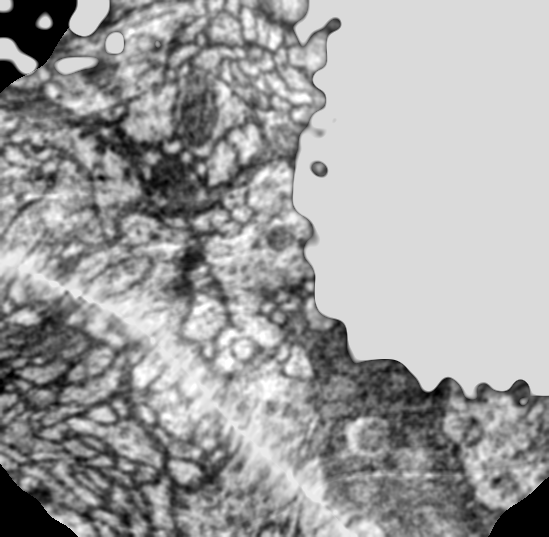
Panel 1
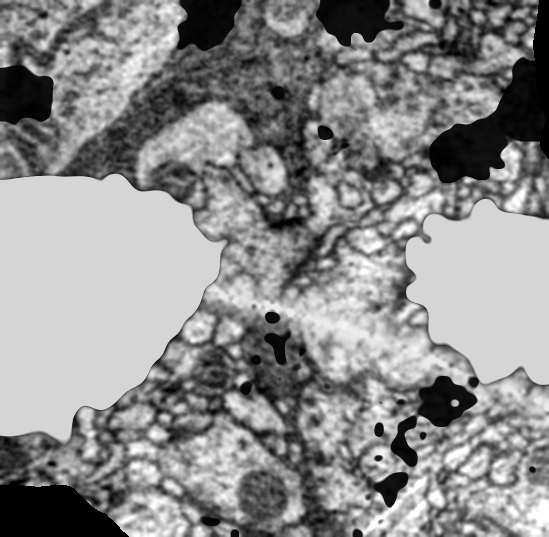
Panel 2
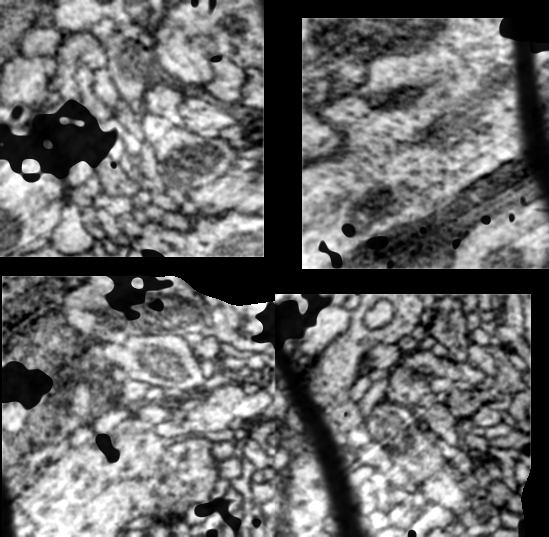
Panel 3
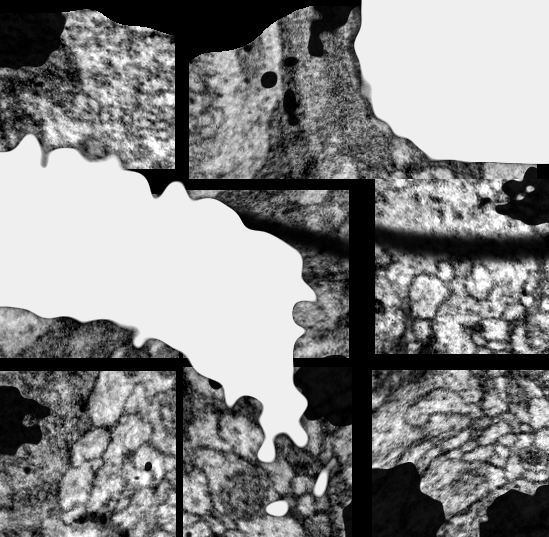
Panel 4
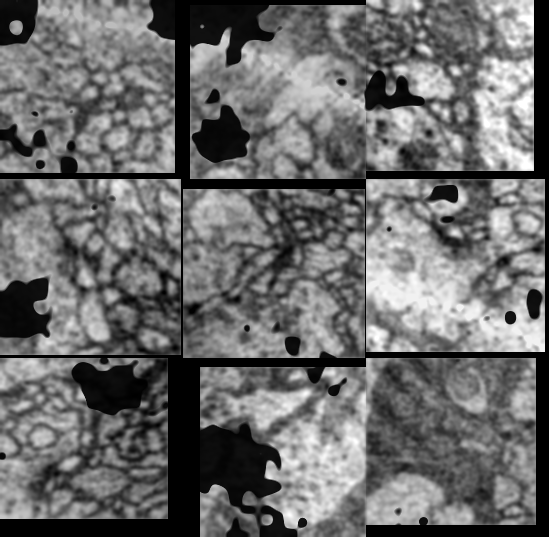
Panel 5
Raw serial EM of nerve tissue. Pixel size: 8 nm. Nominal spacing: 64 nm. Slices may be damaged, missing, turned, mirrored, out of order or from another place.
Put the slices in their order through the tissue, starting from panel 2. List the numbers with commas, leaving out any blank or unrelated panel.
2, 5, 1, 3, 4

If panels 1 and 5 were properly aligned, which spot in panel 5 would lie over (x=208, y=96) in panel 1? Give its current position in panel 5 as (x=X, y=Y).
(x=372, y=39)

